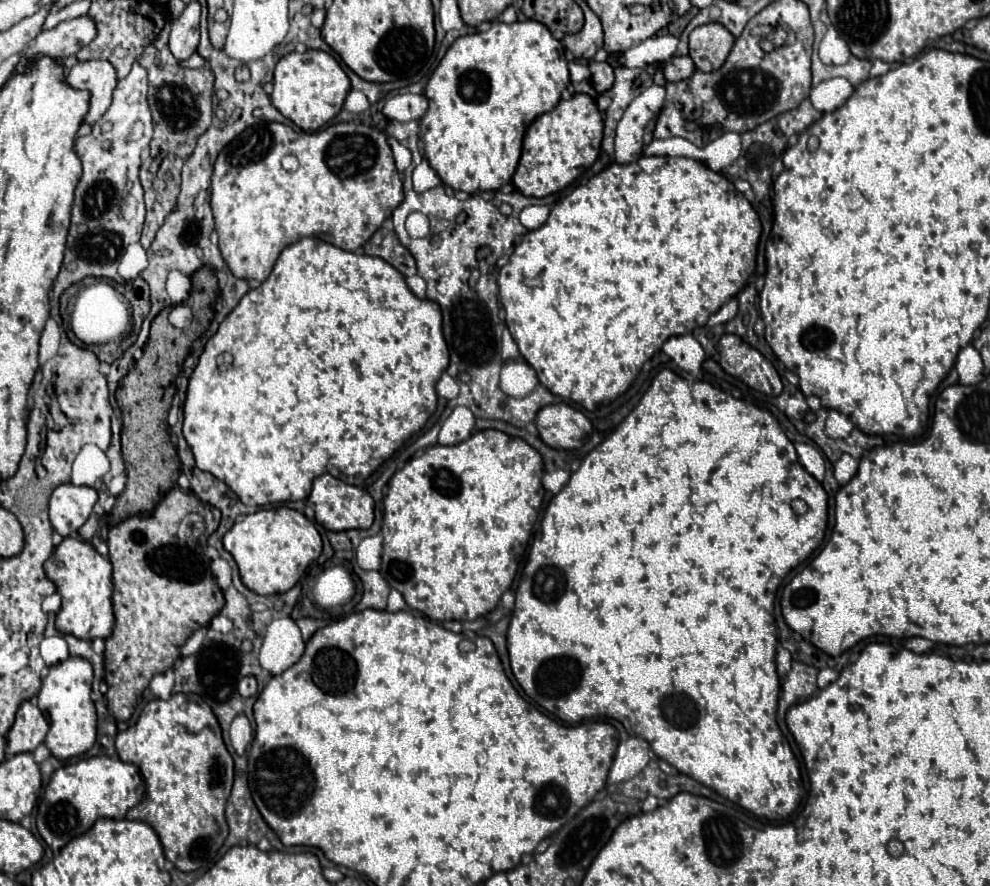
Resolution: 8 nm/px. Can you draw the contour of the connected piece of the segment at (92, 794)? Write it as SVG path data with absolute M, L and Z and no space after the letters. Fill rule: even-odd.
M97 755L75 765L63 765L53 773L45 789L45 799L37 807L37 831L53 851L59 851L71 837L85 833L99 817L123 819L139 803L139 785L139 767L123 763L118 757Z

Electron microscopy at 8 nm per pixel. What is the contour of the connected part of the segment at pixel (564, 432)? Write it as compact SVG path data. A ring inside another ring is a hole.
M557 403L557 405L547 405L537 413L535 419L539 437L543 443L547 443L553 449L579 449L583 443L583 437L591 433L591 421L577 409L573 409L567 403Z

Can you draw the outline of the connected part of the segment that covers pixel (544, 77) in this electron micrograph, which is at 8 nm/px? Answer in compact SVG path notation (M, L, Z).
M493 21L487 31L455 39L425 87L429 109L419 125L427 161L439 173L441 181L455 191L481 193L501 189L515 173L521 155L521 141L529 123L551 111L559 103L567 85L569 69L565 47L539 21Z

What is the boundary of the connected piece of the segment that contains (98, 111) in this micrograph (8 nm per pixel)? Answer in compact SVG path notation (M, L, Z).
M83 61L67 71L65 81L73 89L89 91L91 97L85 123L93 125L111 105L111 93L117 85L117 75L109 61Z

